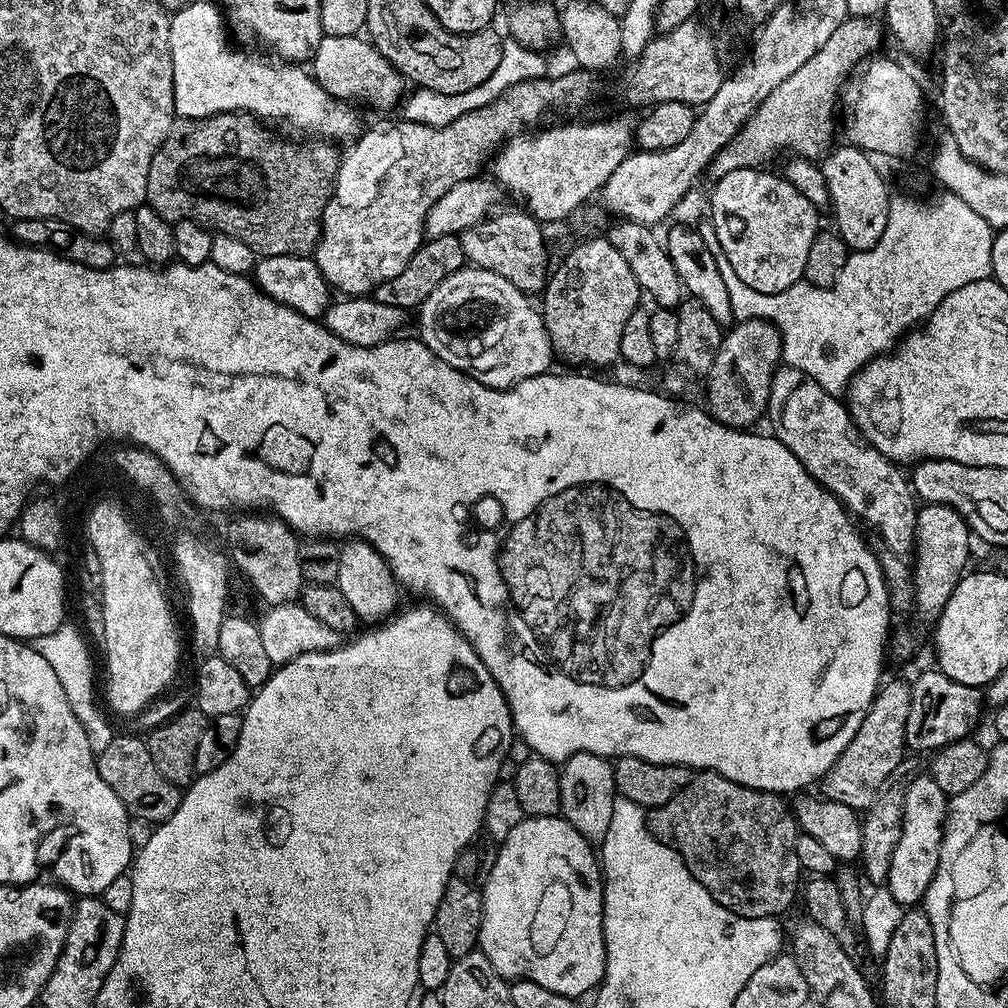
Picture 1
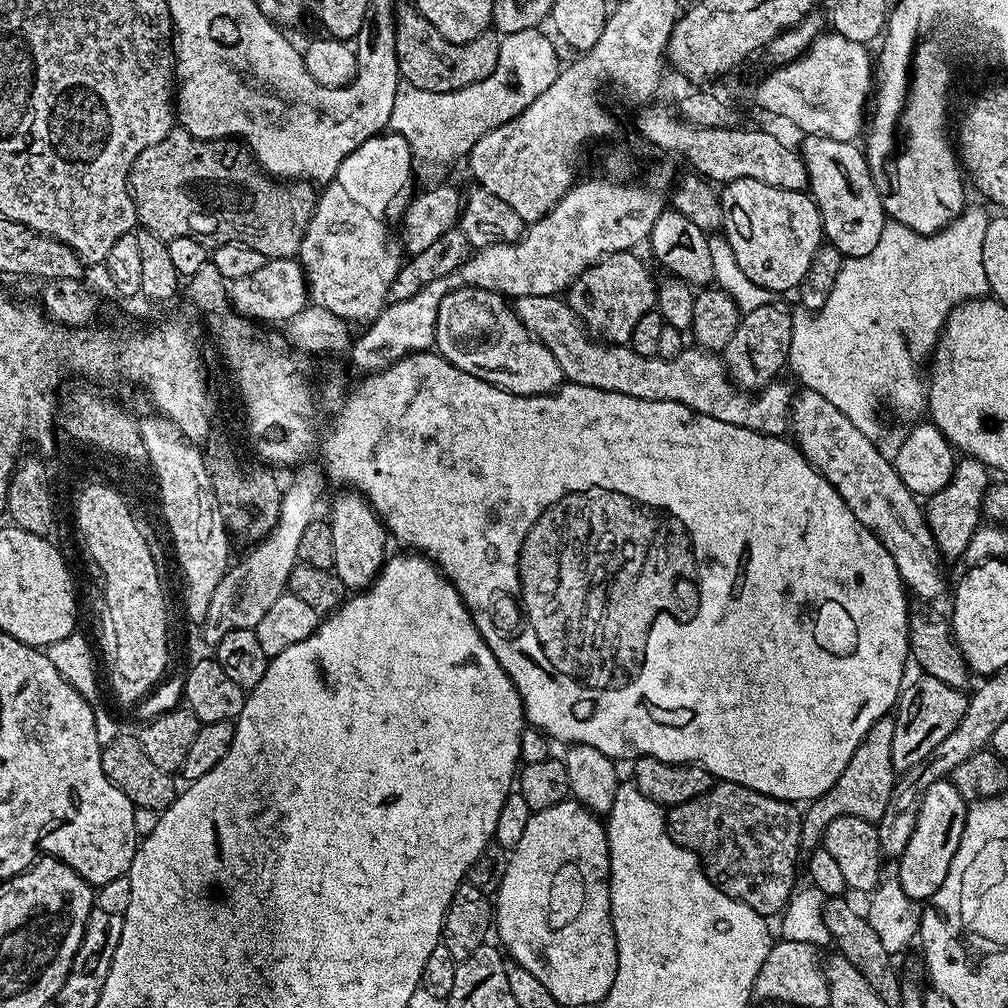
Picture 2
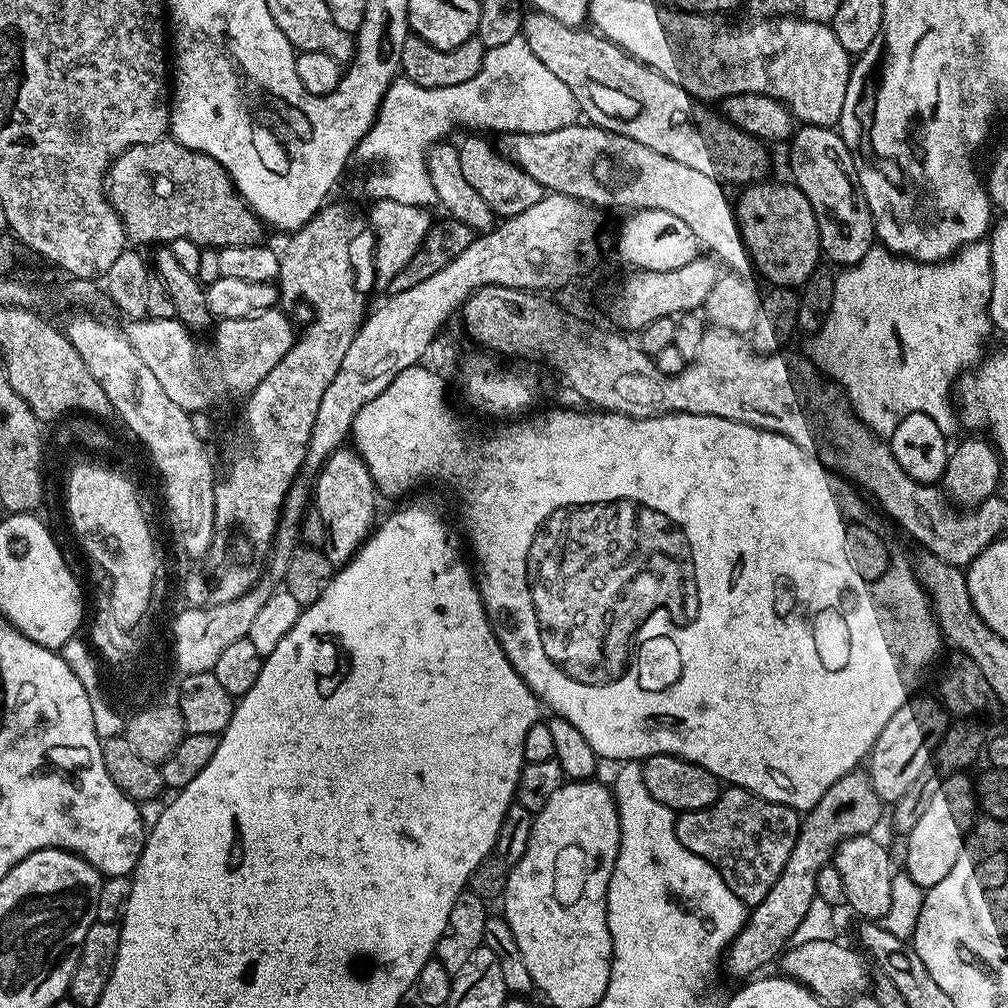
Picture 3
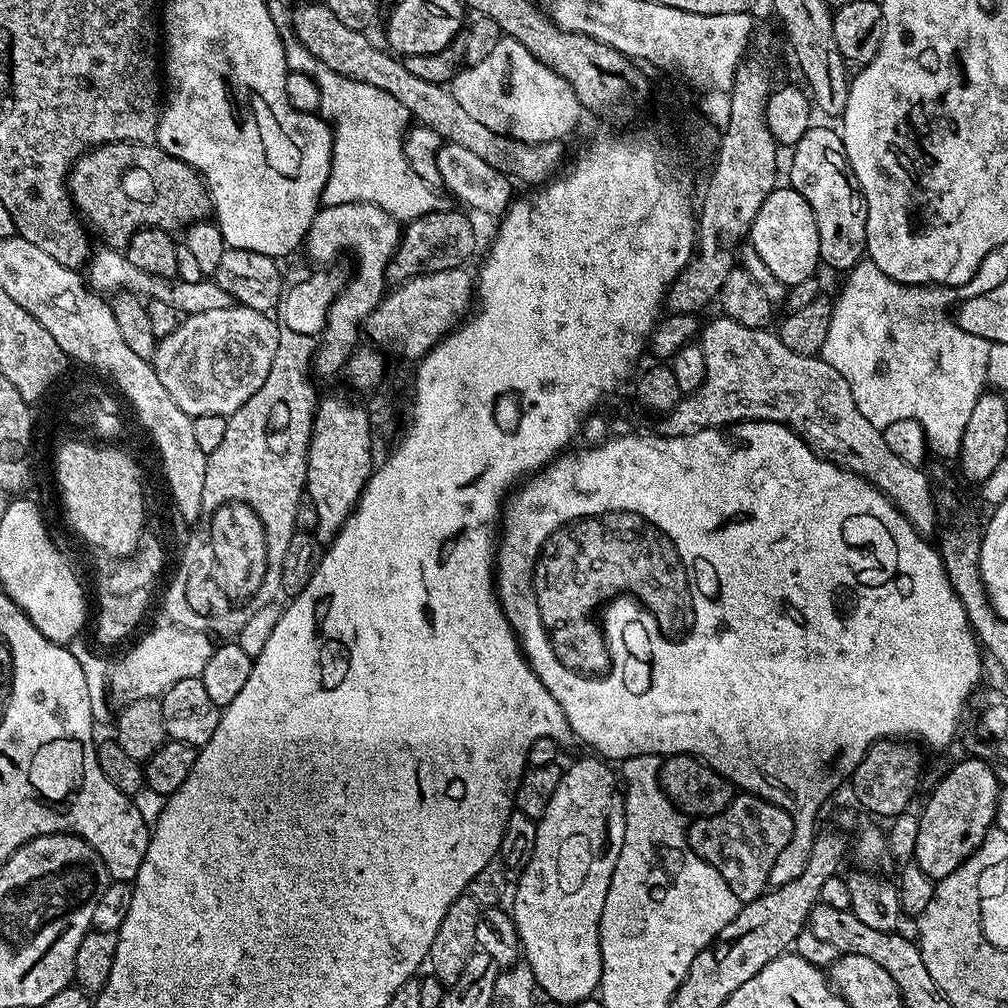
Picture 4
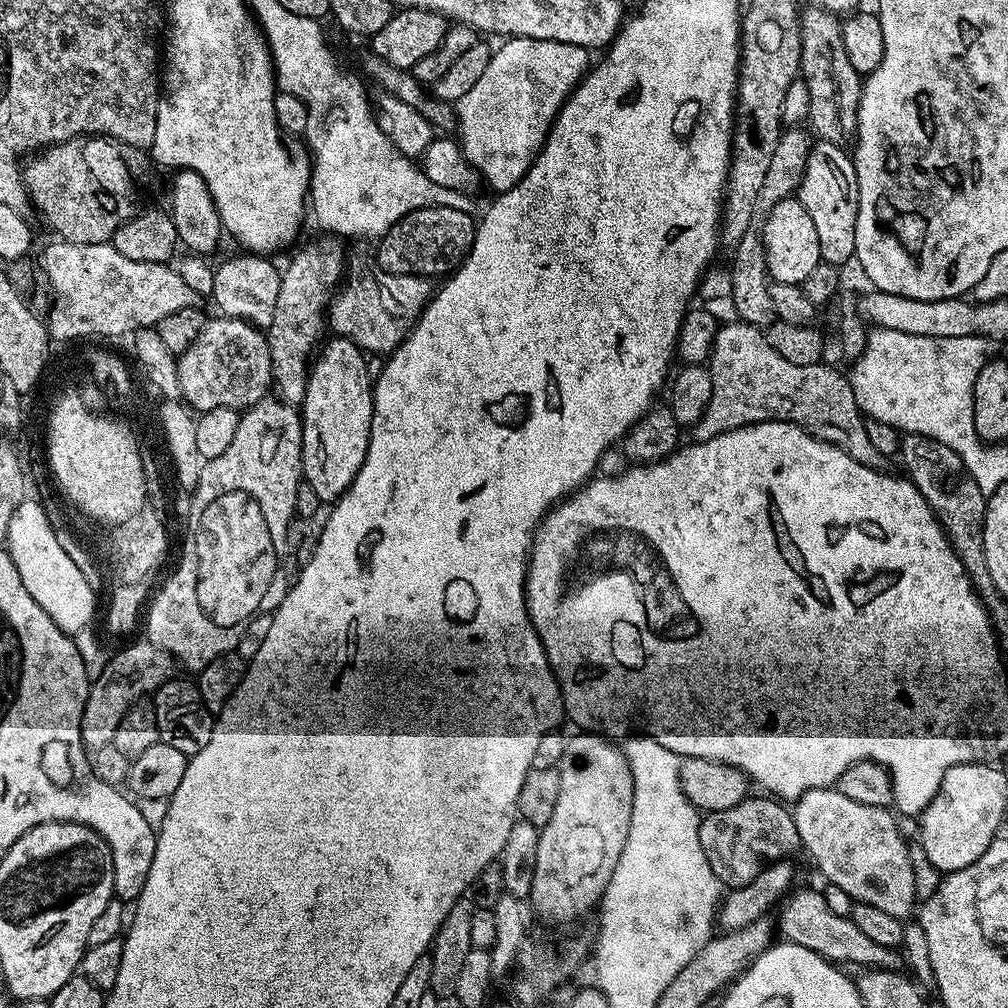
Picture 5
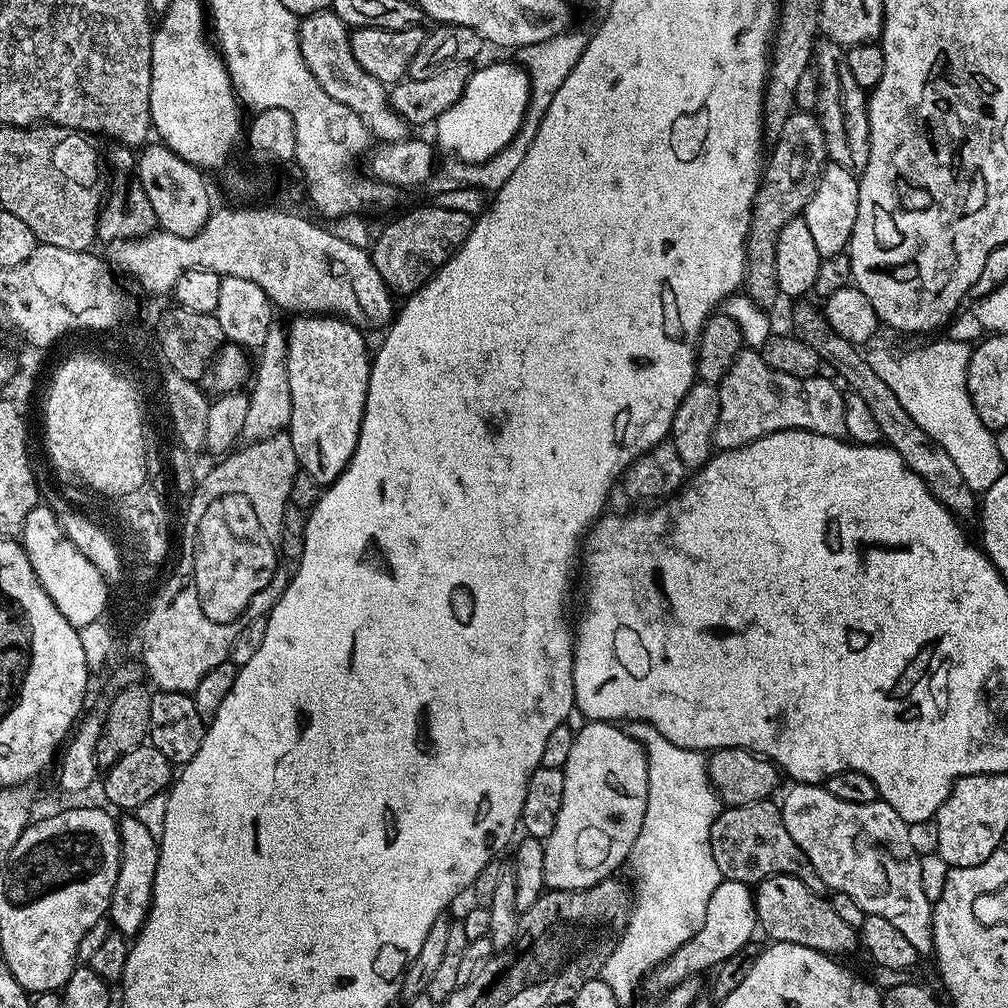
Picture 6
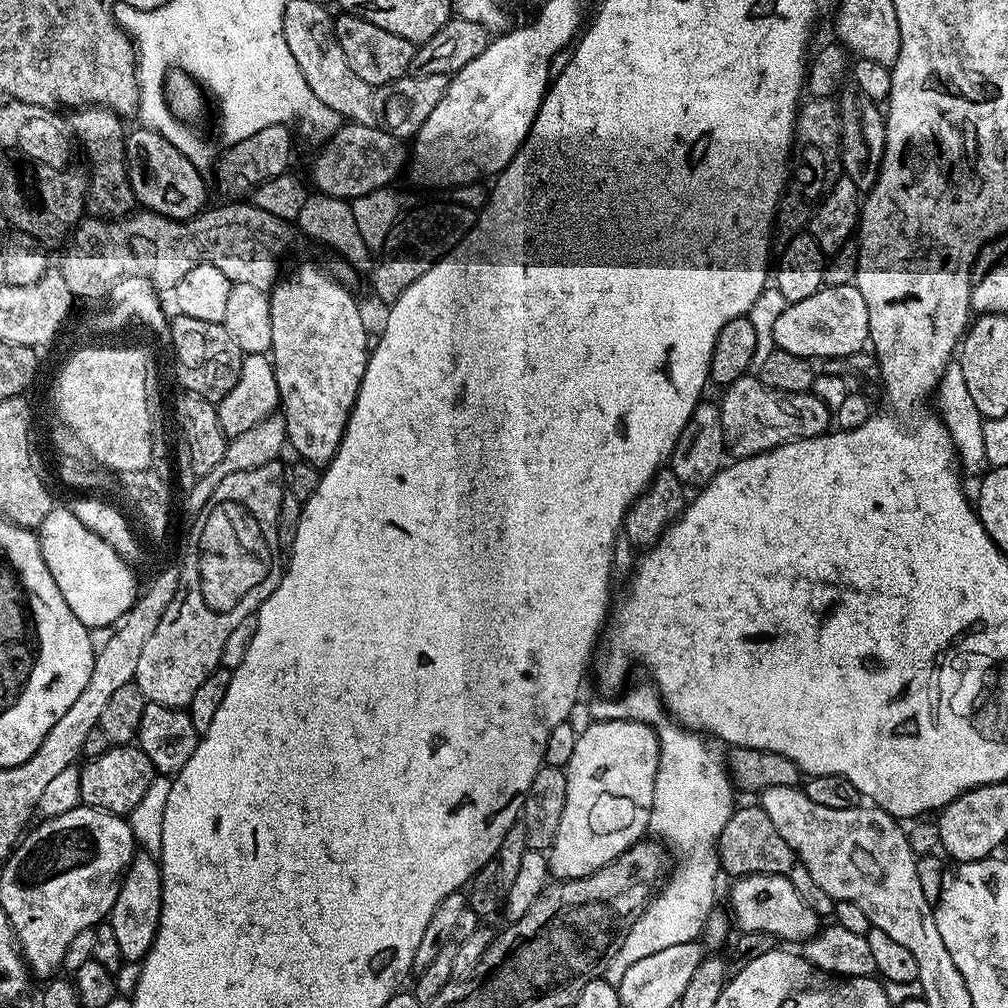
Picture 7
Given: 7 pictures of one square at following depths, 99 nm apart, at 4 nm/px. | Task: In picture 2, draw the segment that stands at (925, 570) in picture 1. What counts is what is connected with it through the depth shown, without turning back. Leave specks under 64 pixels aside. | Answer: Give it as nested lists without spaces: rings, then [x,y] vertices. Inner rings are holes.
[[[960,458],[956,461],[956,469],[952,471],[950,482],[942,486],[932,496],[927,497],[922,511],[924,519],[928,521],[928,529],[945,561],[959,561],[964,555],[970,538],[974,538],[977,528],[982,524],[982,507],[984,493],[990,483],[989,469],[981,460]]]

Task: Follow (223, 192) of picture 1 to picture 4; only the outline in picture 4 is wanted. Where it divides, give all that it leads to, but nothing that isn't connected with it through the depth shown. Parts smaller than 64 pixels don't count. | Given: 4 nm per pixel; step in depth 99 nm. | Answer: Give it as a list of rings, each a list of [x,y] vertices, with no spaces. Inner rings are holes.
[[[152,142],[102,144],[85,152],[72,165],[68,190],[76,211],[100,231],[101,238],[108,243],[105,245],[112,250],[126,249],[132,236],[144,228],[161,228],[172,234],[175,228],[207,221],[214,212],[204,177]]]

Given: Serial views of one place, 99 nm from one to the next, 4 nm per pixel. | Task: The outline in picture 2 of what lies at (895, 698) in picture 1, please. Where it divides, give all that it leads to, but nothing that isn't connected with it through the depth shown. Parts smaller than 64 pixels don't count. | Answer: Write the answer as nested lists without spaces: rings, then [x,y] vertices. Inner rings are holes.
[[[891,715],[883,716],[860,740],[854,750],[846,770],[818,799],[807,805],[808,813],[803,813],[800,821],[800,847],[811,850],[824,839],[824,830],[834,818],[853,816],[863,820],[877,821],[886,812],[886,802],[890,802],[890,794],[894,783],[892,759],[890,758],[890,742],[894,740],[894,719]]]

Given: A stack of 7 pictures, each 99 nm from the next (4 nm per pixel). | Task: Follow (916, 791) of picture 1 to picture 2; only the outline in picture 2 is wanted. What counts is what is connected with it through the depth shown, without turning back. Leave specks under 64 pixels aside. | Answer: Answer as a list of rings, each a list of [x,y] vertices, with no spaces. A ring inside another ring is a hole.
[[[945,778],[934,782],[924,791],[920,798],[920,809],[916,811],[914,834],[910,834],[910,842],[906,842],[906,850],[898,858],[900,864],[898,879],[902,890],[906,890],[906,894],[910,894],[912,900],[931,901],[942,886],[942,882],[946,882],[950,862],[964,833],[967,813],[968,804],[962,798],[962,794],[958,794],[951,779]]]

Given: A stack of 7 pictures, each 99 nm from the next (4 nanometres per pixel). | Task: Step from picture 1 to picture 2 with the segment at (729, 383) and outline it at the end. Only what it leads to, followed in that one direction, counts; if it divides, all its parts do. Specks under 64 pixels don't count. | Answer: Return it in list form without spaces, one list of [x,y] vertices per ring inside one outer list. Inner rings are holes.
[[[777,303],[763,304],[741,315],[741,320],[731,335],[727,346],[722,349],[722,359],[729,379],[736,387],[747,392],[756,392],[768,383],[775,381],[775,376],[787,365],[790,348],[790,334],[792,333],[792,317],[788,310],[778,307]]]

